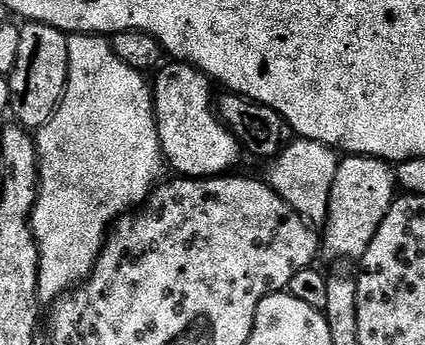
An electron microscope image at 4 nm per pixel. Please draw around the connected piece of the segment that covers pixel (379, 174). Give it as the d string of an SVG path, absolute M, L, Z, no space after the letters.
M368 154L344 157L336 165L327 219L321 224L322 253L331 258L363 259L373 236L377 236L377 228L381 228L385 216L389 216L389 208L396 197L397 183L392 163L371 158Z

